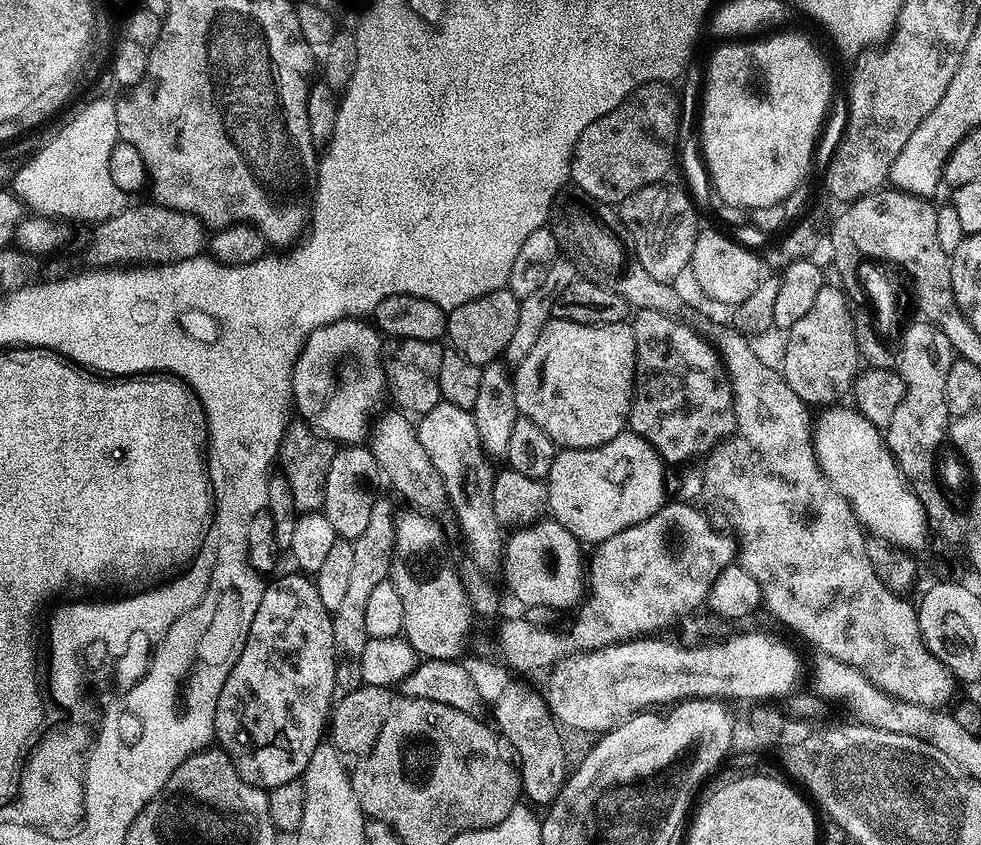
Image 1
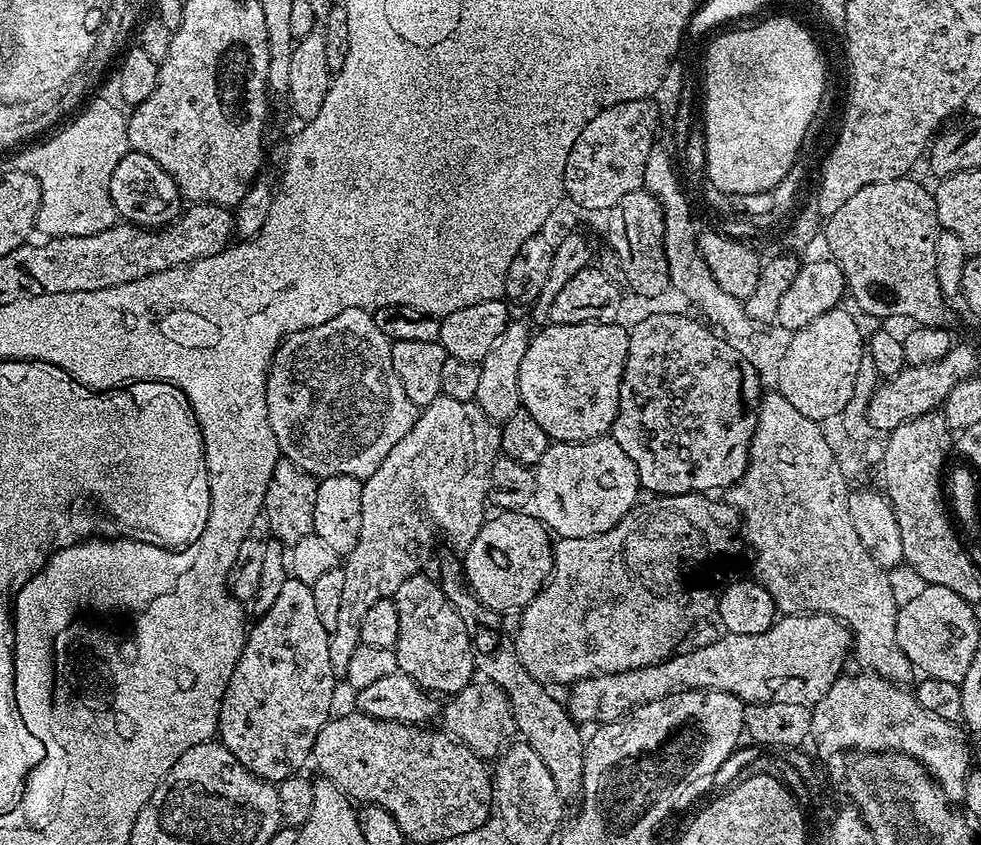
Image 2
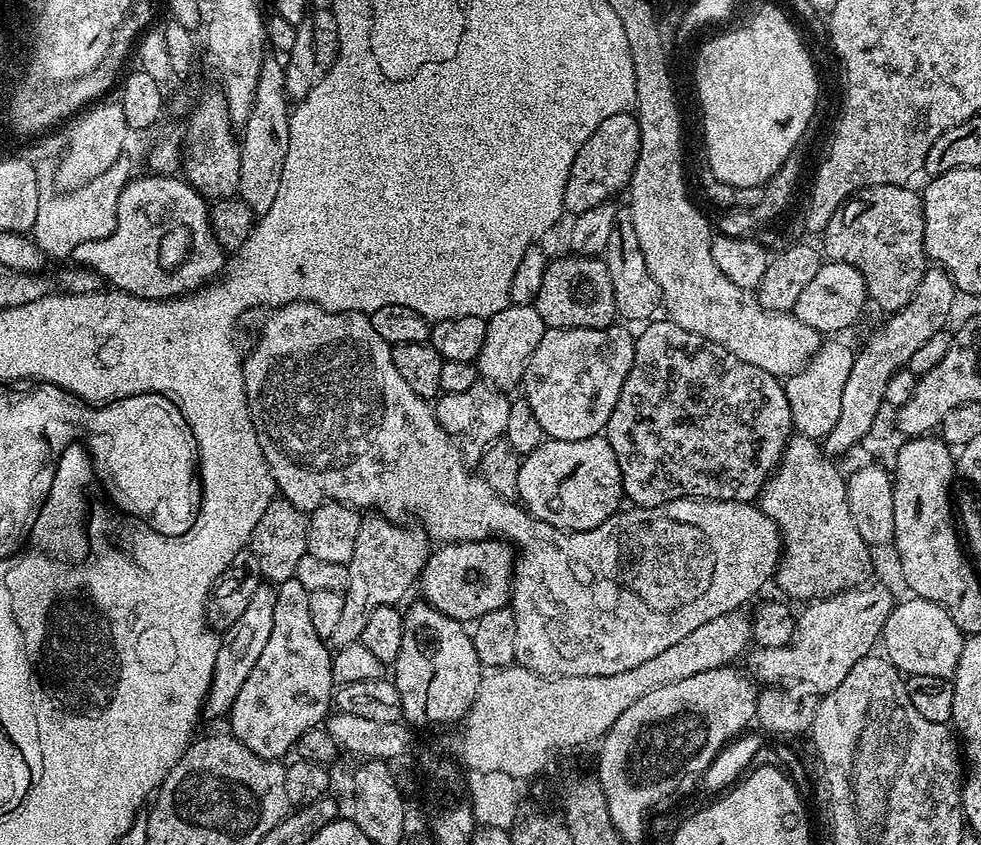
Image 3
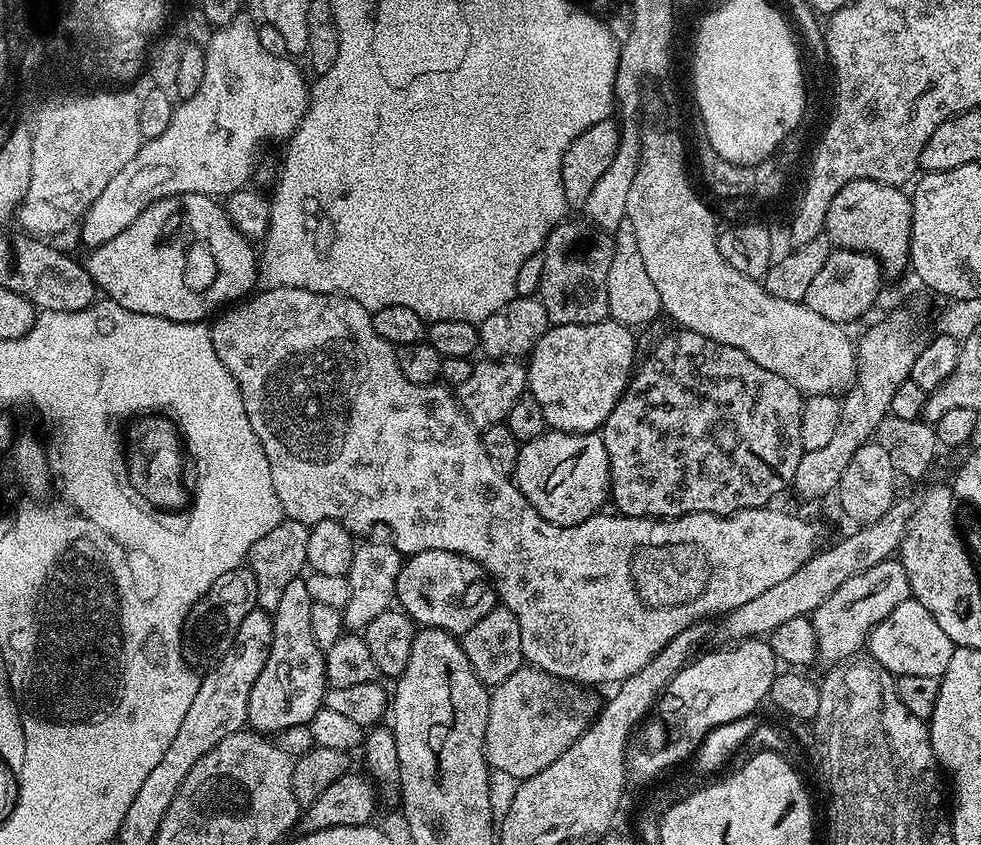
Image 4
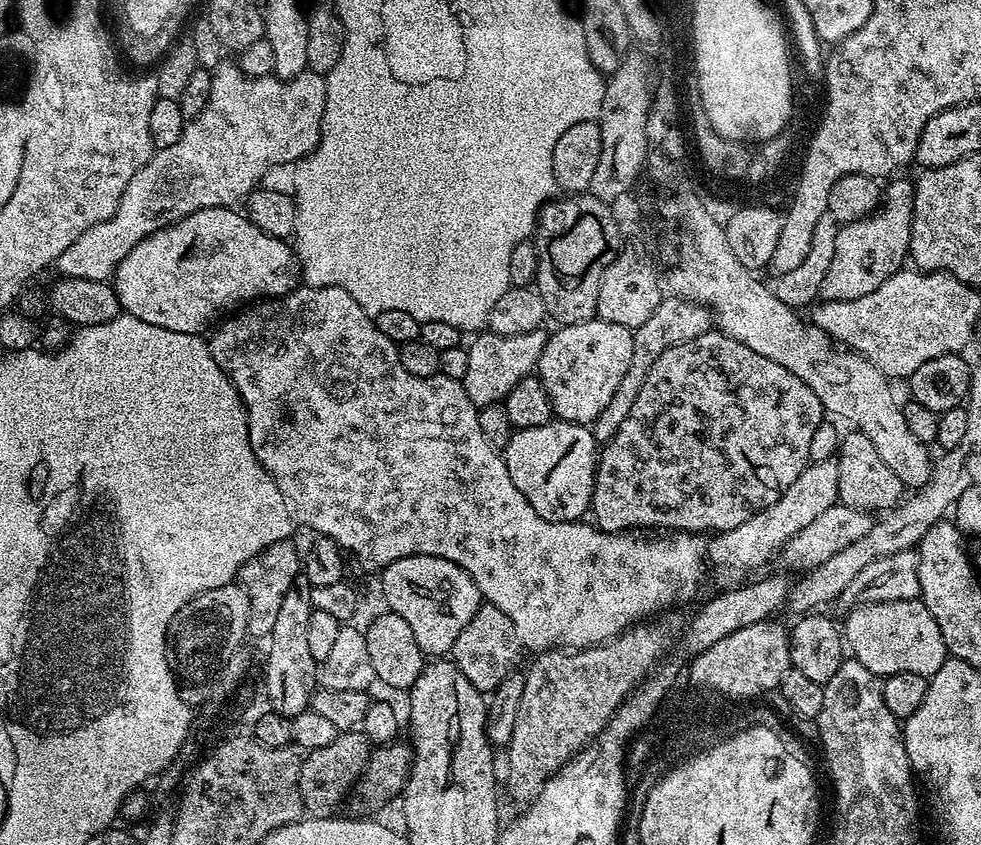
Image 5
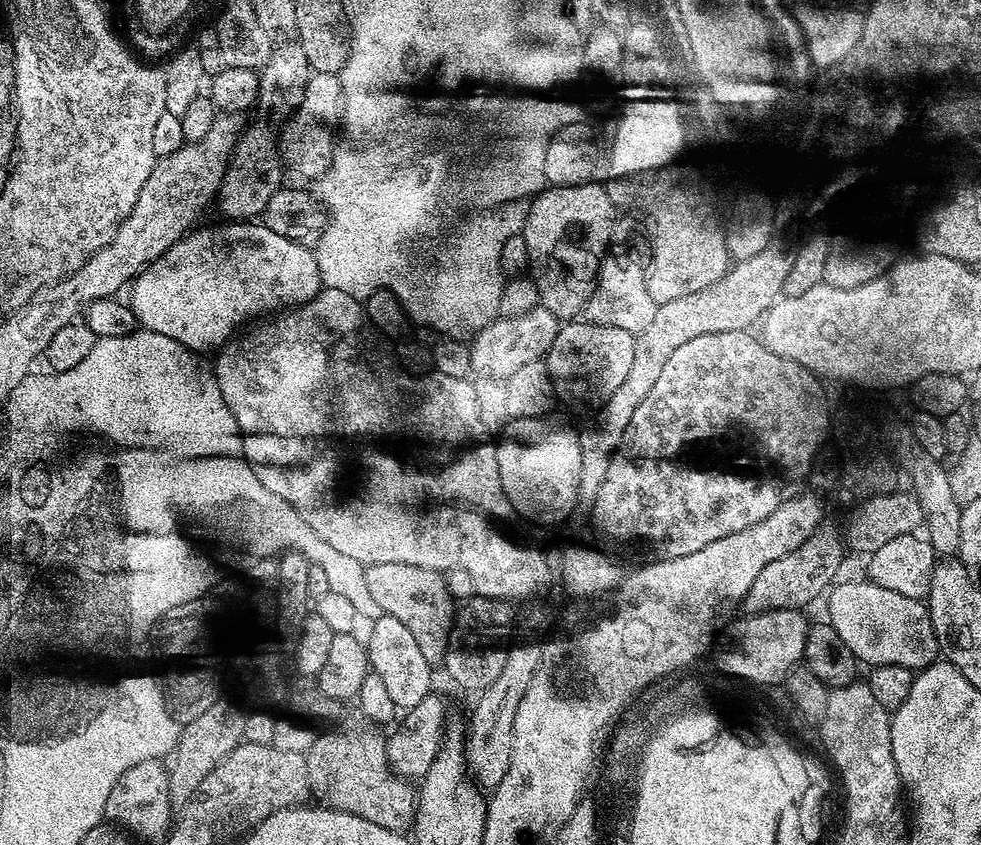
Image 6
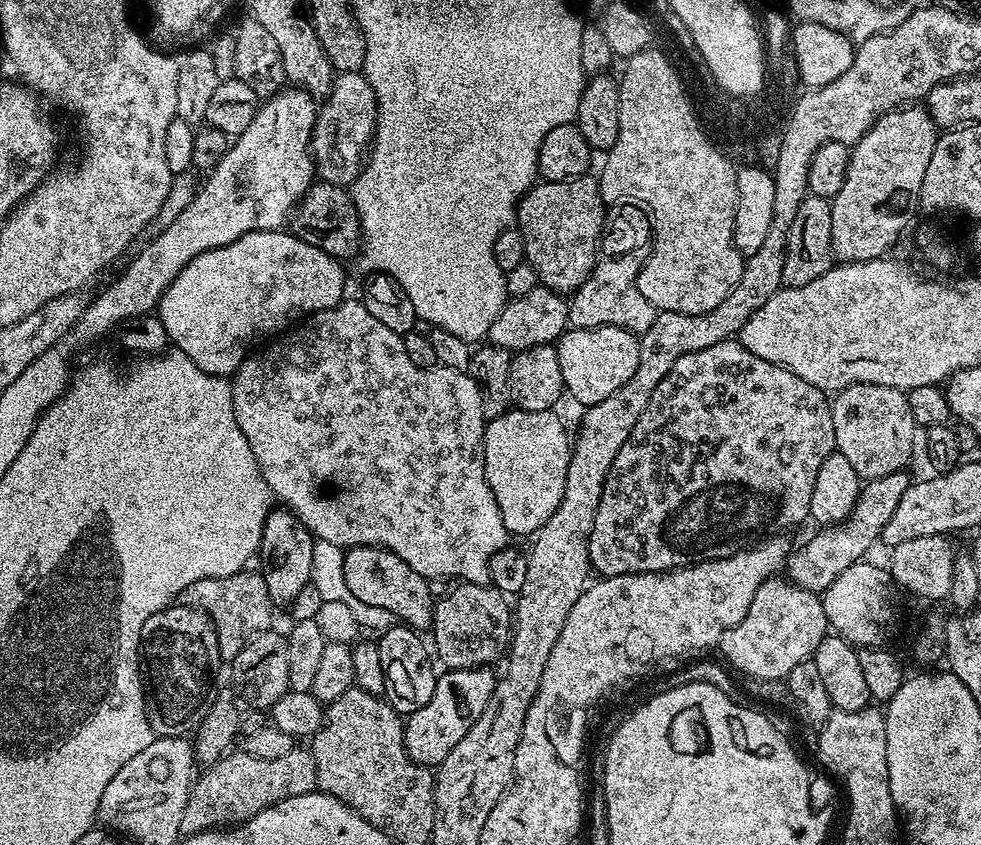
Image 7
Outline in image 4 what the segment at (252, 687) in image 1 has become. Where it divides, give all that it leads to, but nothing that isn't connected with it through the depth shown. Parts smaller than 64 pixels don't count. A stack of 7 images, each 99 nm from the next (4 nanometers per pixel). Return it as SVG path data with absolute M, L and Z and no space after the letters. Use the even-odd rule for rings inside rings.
M304 578L290 582L289 586L279 598L278 606L271 612L273 624L273 644L270 646L269 657L262 667L261 674L254 682L249 694L247 727L251 731L261 734L275 734L290 726L299 724L309 724L314 718L314 714L324 703L324 693L328 679L324 673L324 653L325 649L314 642L314 634L310 631L310 610L313 600L307 590L307 582Z

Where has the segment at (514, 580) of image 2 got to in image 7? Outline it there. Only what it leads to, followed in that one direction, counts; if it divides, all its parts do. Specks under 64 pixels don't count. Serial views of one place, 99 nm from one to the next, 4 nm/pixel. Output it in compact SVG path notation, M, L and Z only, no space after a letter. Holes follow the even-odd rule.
M364 544L361 548L350 548L344 553L344 577L350 594L366 606L390 610L397 621L417 630L428 630L432 626L434 595L429 581L422 574L410 570L398 554L385 548Z

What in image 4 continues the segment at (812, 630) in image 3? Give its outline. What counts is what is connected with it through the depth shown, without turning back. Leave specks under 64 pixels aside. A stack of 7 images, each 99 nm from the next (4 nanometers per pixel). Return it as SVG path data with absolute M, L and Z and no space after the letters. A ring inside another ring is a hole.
M896 558L878 562L878 566L870 566L870 570L862 570L862 574L854 574L854 578L842 582L842 586L838 586L838 590L834 590L822 606L812 611L810 617L819 663L835 666L857 655L867 645L868 635L874 626L878 626L886 614L894 614L894 610L898 610L898 606L902 606L902 602L906 602L911 595L906 570Z

